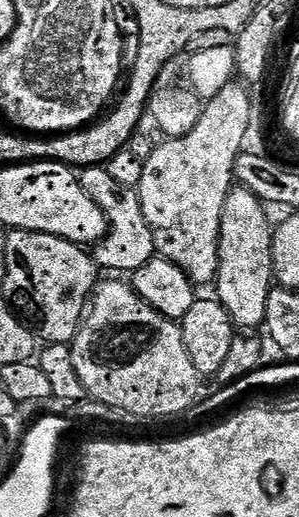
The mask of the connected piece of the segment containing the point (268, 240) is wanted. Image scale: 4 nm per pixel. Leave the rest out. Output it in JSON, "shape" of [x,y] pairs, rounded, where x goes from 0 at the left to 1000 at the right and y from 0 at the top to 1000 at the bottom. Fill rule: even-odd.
{"shape":[[[786,360],[749,389],[749,412],[736,435],[739,458],[729,462],[729,536],[722,542],[722,576],[749,590],[749,598],[769,607],[786,634],[863,636],[886,627],[890,600],[896,598],[896,574],[920,553],[916,507],[910,505],[910,474],[916,472],[916,449],[910,429],[890,418],[893,395],[860,385],[823,362]]]}

